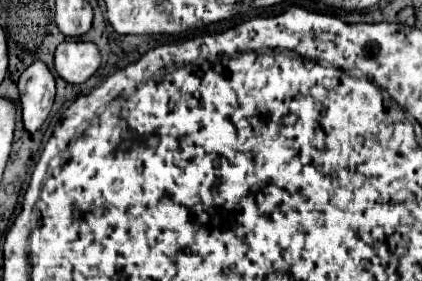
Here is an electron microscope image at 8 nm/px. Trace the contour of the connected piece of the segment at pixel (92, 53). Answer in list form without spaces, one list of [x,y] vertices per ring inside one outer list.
[[[69,39],[55,51],[55,71],[67,83],[85,83],[101,65],[101,51],[93,41]]]

